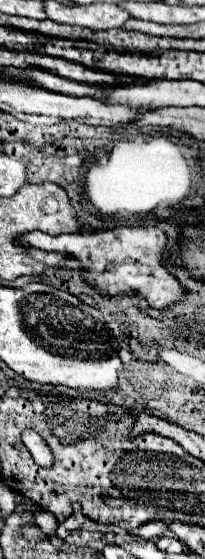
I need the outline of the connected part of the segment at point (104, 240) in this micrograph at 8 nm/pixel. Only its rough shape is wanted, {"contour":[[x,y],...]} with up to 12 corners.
{"contour":[[156,226],[30,232],[24,246],[70,254],[102,294],[152,308],[188,294],[162,264]]}

